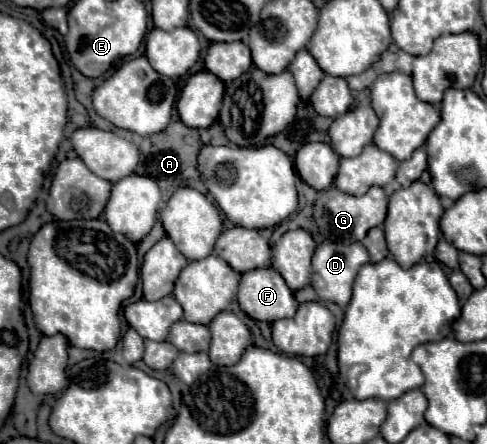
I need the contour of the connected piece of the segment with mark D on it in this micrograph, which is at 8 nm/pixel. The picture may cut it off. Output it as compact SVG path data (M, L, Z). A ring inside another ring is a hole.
M323 242L317 246L315 256L313 256L313 278L311 286L315 288L317 296L327 302L335 302L341 308L349 304L351 298L351 286L357 276L357 270L369 262L369 252L361 242L353 244L337 244L337 242Z

